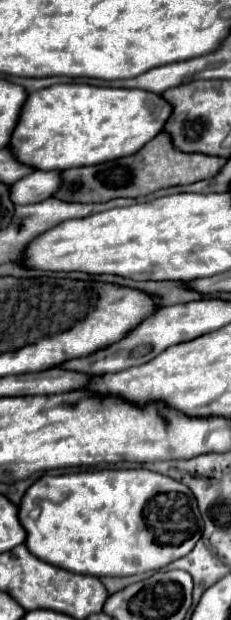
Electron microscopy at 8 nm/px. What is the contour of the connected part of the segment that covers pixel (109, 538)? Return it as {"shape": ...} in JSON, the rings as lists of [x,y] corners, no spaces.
{"shape":[[[150,469],[44,475],[24,493],[18,519],[28,533],[26,547],[38,559],[96,577],[158,571],[190,553],[202,537],[204,525],[192,491],[184,483]]]}

